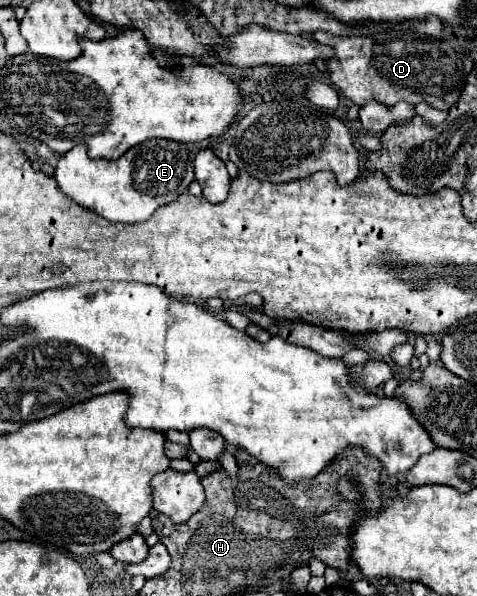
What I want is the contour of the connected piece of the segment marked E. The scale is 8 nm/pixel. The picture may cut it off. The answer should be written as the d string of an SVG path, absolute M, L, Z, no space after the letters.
M147 140L143 144L137 144L137 146L129 148L117 160L89 158L87 156L87 146L77 144L75 148L71 148L67 154L63 154L59 158L57 168L55 168L55 180L57 180L59 188L69 198L73 198L81 206L97 212L99 216L103 216L103 218L107 218L111 222L143 222L157 208L161 208L161 206L177 200L187 190L187 186L193 180L193 164L189 160L187 148L183 144L171 142L171 140Z

